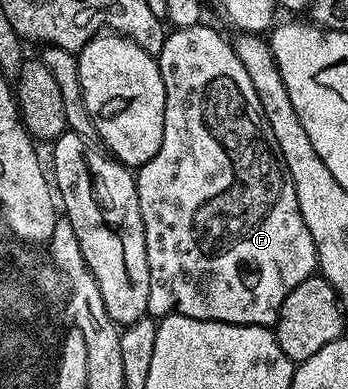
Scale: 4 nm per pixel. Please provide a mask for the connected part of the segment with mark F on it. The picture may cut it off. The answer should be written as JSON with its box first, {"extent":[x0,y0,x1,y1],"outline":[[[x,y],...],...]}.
{"extent":[136,22,318,326],"outline":[[[202,22],[191,27],[173,29],[167,35],[162,49],[156,54],[156,59],[160,78],[164,78],[164,94],[166,95],[164,98],[164,138],[160,142],[160,150],[156,150],[153,158],[136,172],[138,209],[144,226],[148,274],[150,275],[148,313],[154,318],[176,315],[229,324],[273,326],[278,322],[278,315],[288,294],[292,294],[292,290],[296,290],[300,282],[315,275],[318,266],[318,251],[312,242],[312,234],[308,234],[308,226],[304,226],[304,218],[296,202],[296,190],[292,186],[288,166],[284,166],[284,154],[280,154],[276,134],[272,134],[272,126],[268,126],[268,118],[264,118],[264,106],[260,106],[260,98],[256,98],[252,78],[248,78],[248,70],[244,70],[244,62],[240,62],[240,58],[234,53],[233,43]]]}

